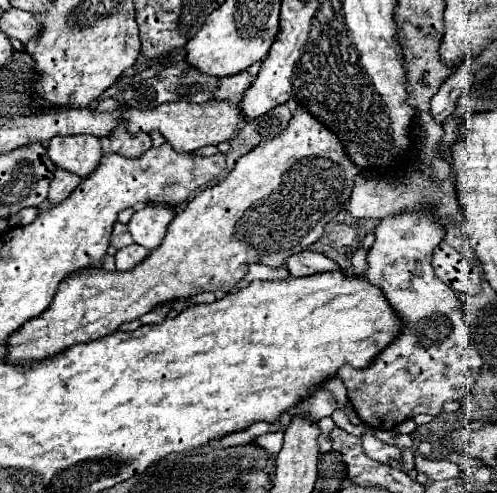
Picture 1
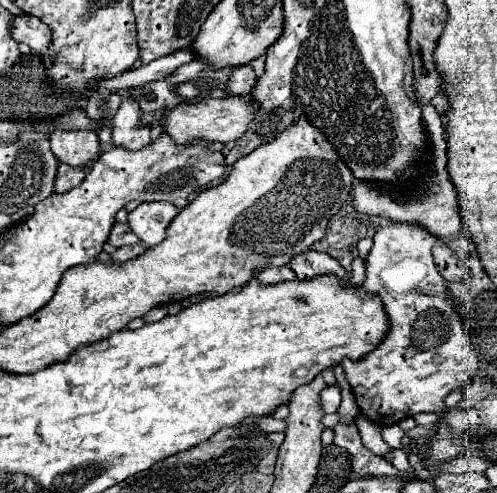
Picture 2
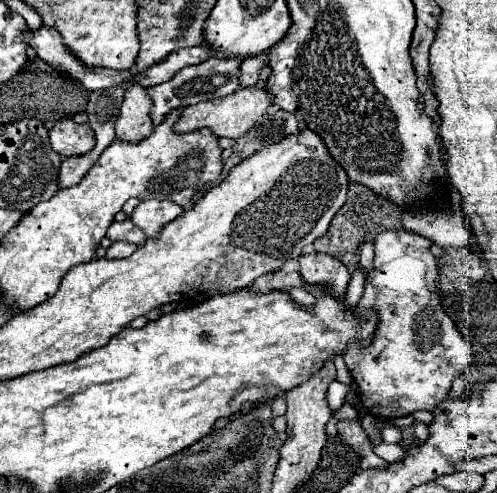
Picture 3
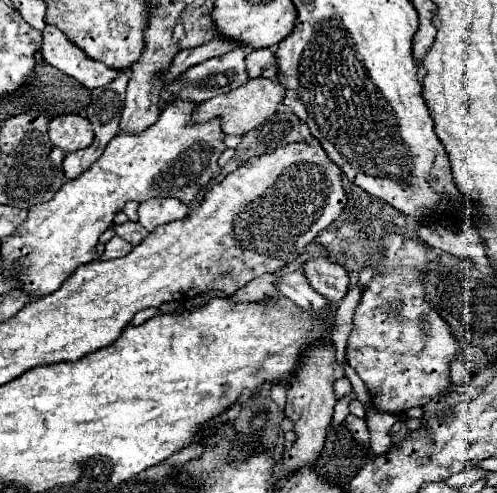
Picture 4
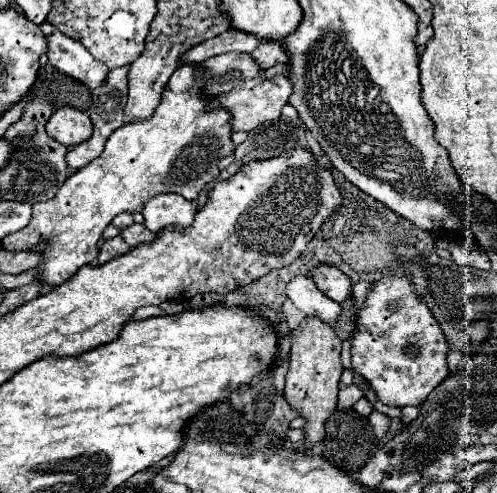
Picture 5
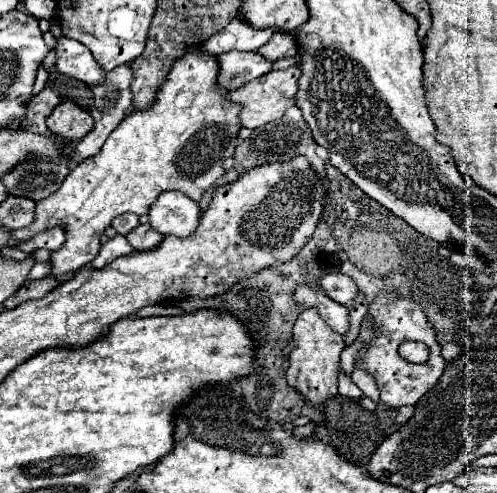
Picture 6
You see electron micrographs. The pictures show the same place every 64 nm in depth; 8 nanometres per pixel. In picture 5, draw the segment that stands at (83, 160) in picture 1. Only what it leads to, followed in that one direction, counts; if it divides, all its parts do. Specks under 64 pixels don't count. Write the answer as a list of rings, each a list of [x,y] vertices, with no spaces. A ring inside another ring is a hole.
[[[58,108],[46,124],[50,138],[64,146],[78,146],[92,136],[92,120],[76,108]]]

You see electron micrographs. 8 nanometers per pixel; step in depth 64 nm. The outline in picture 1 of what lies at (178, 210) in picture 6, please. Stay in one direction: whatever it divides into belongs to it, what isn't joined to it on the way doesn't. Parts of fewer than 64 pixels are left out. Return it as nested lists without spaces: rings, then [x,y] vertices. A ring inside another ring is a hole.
[[[148,204],[146,208],[134,212],[132,220],[128,222],[128,232],[132,234],[134,242],[154,250],[166,236],[166,228],[172,222],[174,212],[166,204]]]

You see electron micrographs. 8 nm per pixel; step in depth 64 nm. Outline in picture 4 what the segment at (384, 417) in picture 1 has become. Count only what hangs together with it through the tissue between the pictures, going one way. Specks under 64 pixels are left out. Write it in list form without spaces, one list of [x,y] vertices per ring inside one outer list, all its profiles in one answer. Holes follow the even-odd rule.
[[[388,234],[382,238],[382,260],[376,266],[376,276],[362,292],[362,300],[354,312],[354,328],[346,344],[346,362],[356,370],[356,374],[366,384],[372,406],[378,412],[402,414],[410,408],[428,404],[434,396],[442,394],[450,386],[450,362],[460,356],[460,342],[452,336],[450,326],[442,320],[438,310],[426,302],[424,276],[428,266],[426,256],[428,246],[422,240],[412,240],[398,234]]]

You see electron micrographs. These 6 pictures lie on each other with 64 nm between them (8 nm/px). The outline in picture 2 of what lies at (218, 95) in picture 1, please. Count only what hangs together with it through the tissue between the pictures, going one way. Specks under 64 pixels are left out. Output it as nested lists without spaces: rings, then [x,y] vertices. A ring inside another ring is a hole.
[[[240,66],[234,68],[230,78],[228,78],[228,94],[232,96],[242,96],[250,94],[250,88],[256,84],[256,74],[250,66]]]

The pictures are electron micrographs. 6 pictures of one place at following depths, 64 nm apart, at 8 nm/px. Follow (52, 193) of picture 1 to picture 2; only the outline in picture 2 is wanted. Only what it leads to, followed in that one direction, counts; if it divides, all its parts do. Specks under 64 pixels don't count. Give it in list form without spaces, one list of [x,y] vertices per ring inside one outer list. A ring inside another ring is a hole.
[[[60,164],[58,172],[56,172],[56,180],[54,180],[54,194],[64,194],[64,192],[76,188],[84,180],[86,172],[88,172],[86,168],[74,170],[74,168],[68,168],[68,164]]]

